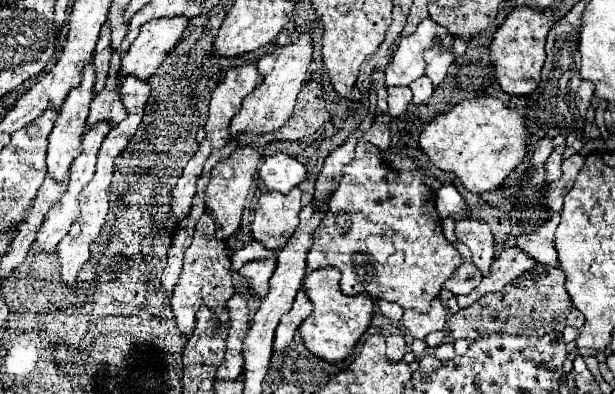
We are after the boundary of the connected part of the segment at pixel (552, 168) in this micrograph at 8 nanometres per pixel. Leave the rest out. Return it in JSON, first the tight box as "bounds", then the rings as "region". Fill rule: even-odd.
{"bounds":[545,144,565,183],"region":[[[561,144],[554,148],[553,153],[549,155],[547,163],[545,163],[545,181],[553,183],[562,175],[562,161],[565,144]]]}

